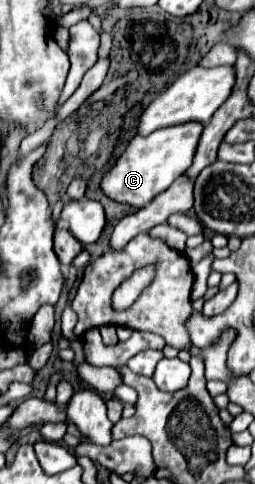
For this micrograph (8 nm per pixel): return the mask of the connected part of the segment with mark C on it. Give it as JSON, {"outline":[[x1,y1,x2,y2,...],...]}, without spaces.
{"outline":[[187,122,171,128,155,130,149,136,135,136,131,144,125,148,125,152,119,156,117,164,103,176,101,188,103,192,123,204,131,206,145,206,155,198,155,194,161,194,171,186,179,176,187,172,187,168,193,162,195,146,199,142,199,134,203,132,201,122]]}

